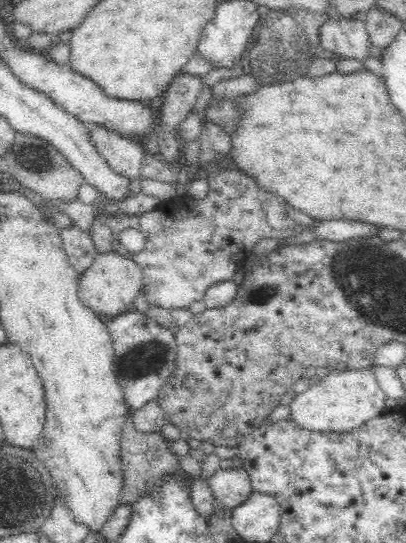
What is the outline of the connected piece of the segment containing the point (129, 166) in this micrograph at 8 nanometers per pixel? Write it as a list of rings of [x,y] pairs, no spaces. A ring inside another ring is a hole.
[[[94,123],[87,124],[87,133],[94,148],[104,157],[104,161],[110,166],[110,169],[130,180],[138,178],[138,176],[140,177],[142,160],[144,160],[146,154],[144,154],[144,150],[138,145],[138,140],[125,138],[102,125]]]

